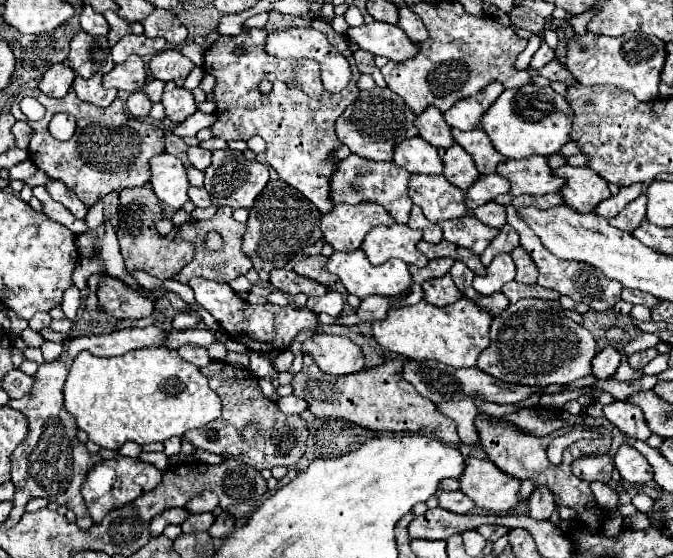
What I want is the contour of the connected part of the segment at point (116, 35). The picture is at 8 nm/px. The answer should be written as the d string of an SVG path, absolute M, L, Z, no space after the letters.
M105 12L103 16L105 16L107 22L109 22L109 34L107 34L109 46L115 46L115 44L119 42L119 38L123 38L125 34L131 32L131 26L129 26L125 20L121 20L115 12Z

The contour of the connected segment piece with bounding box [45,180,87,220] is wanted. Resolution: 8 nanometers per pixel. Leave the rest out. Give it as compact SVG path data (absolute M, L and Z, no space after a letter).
M49 180L49 182L45 184L45 188L47 188L47 192L51 194L51 198L53 198L55 202L61 202L75 218L79 218L79 220L85 218L85 214L87 214L85 204L83 204L67 186L63 186L63 182L59 182L59 180Z

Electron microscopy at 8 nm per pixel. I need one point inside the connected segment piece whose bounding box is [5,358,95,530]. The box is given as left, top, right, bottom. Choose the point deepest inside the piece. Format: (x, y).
(52, 464)

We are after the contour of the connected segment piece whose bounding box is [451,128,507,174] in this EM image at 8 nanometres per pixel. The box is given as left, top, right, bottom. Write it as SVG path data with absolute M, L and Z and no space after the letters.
M451 128L451 136L453 136L453 140L461 148L465 148L473 156L473 162L475 162L475 168L479 170L479 174L493 174L495 172L495 166L499 162L505 162L507 160L505 156L501 156L491 146L489 136L481 128L475 128L475 130L469 130L469 132L453 130Z

